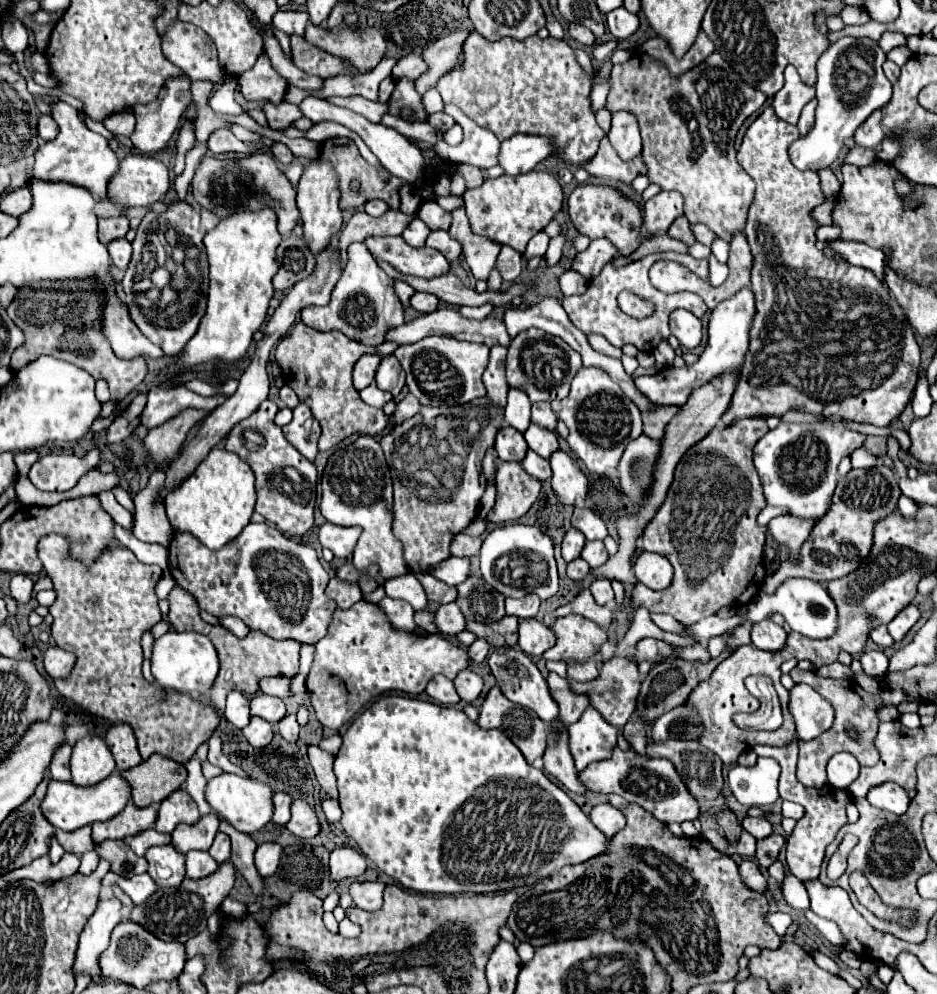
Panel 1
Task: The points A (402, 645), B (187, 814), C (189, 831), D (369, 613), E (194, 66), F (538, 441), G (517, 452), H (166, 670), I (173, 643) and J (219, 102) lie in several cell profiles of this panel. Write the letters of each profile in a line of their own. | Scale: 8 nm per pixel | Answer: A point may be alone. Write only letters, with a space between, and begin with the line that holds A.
A D
B
C
E
F
G
H I
J

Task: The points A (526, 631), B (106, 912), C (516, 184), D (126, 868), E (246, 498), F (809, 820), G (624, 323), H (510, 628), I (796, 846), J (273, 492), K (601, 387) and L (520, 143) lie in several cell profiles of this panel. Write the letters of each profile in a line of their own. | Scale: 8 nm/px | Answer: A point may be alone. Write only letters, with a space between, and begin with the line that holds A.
A
B
C
D
E
F I
G
H
J
K
L

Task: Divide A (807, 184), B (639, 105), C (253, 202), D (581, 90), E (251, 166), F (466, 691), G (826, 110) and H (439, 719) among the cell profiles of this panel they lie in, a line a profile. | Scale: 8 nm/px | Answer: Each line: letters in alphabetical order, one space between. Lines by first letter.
A
B
C E
D
F
G
H

